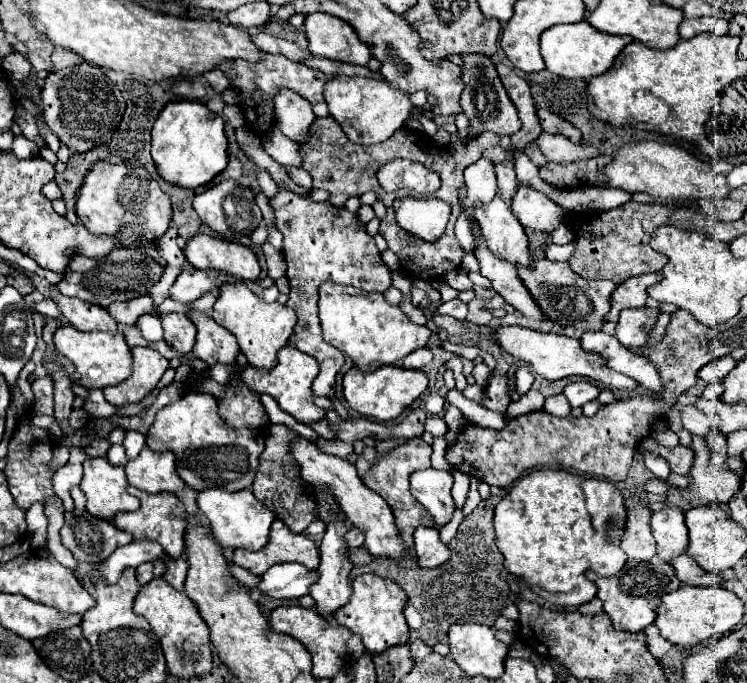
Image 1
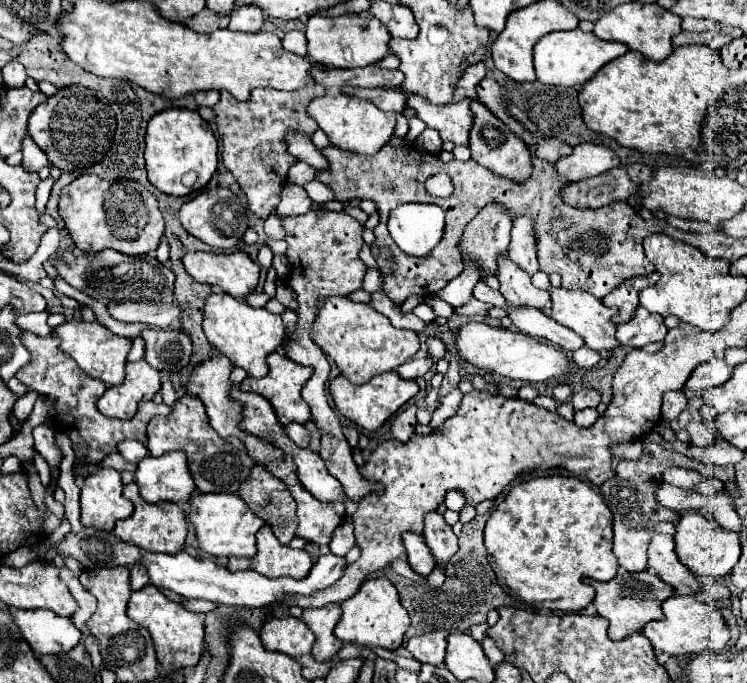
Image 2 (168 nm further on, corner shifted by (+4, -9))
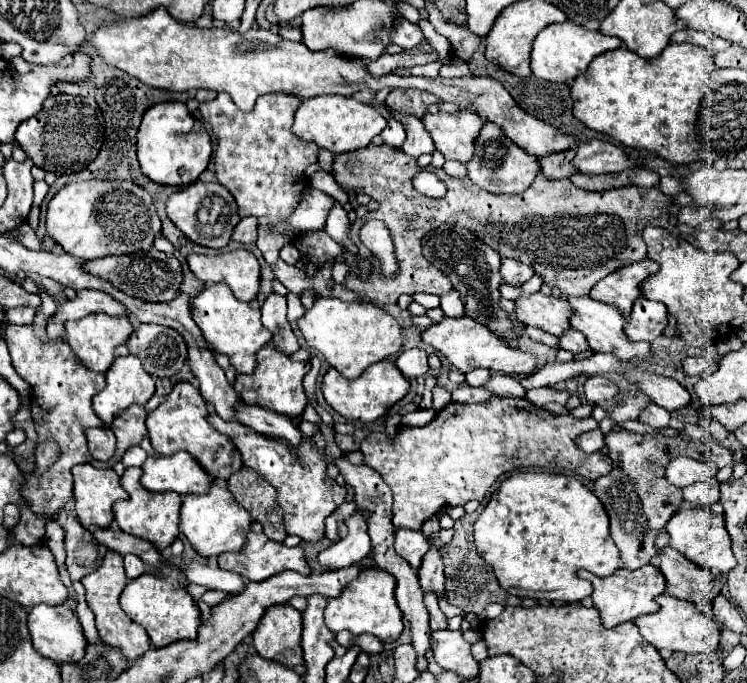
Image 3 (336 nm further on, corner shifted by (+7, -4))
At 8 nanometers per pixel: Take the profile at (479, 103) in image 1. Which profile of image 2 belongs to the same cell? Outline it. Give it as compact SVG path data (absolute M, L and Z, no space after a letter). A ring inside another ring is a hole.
M478 99L470 101L470 107L474 111L474 125L470 131L470 151L472 159L486 167L488 171L500 175L502 179L514 181L514 183L524 183L532 175L532 151L530 147L514 135L492 111L488 111Z

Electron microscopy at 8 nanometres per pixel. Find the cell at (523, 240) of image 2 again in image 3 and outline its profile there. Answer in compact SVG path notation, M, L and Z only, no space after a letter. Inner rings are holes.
M503 258L503 264L501 264L501 274L503 274L503 282L505 284L511 284L511 286L517 286L517 284L523 284L527 282L535 270L515 258Z

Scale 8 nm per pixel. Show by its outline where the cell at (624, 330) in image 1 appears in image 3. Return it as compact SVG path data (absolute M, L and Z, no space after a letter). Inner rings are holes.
M637 298L633 304L631 316L625 324L625 334L633 342L651 342L667 326L667 308L661 302L653 302L647 298Z

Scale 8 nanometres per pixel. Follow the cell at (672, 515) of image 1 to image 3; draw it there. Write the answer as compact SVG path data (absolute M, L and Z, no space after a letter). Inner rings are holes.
M671 546L663 548L657 554L661 560L659 570L667 580L667 594L681 600L691 600L695 604L707 598L709 590L713 588L713 582L711 574L705 568L693 566L693 562L685 560Z

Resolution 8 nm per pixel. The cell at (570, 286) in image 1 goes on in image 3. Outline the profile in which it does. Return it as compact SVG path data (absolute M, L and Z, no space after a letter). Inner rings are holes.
M569 296L567 302L571 304L573 308L573 314L571 314L571 326L579 332L585 334L591 350L595 352L611 352L615 354L617 358L621 360L631 360L631 358L643 358L647 352L649 352L649 344L645 342L631 342L625 332L623 332L623 326L625 326L625 318L623 314L617 310L617 306L613 304L605 304L605 302L597 302L589 296L585 298L575 298L575 296Z

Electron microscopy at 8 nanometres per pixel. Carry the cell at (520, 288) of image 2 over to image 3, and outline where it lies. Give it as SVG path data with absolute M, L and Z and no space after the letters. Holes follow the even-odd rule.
M541 292L517 298L515 314L519 322L539 326L555 336L561 336L567 328L571 328L567 300L557 296L545 296Z

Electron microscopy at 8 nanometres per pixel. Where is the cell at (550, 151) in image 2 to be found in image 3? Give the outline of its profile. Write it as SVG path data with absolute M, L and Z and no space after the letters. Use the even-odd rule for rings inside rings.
M575 148L547 154L547 156L539 158L541 172L543 172L547 178L553 178L553 180L567 178L567 176L571 176L573 172L577 172L577 170L573 170L573 166L569 164L569 162L573 160L573 156L575 156Z

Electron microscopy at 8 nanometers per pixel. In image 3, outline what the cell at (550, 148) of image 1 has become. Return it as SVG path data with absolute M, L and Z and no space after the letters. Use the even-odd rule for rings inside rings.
M589 140L579 144L573 158L573 166L581 174L605 174L621 172L635 166L635 162L625 156L621 146L615 146L605 140Z

